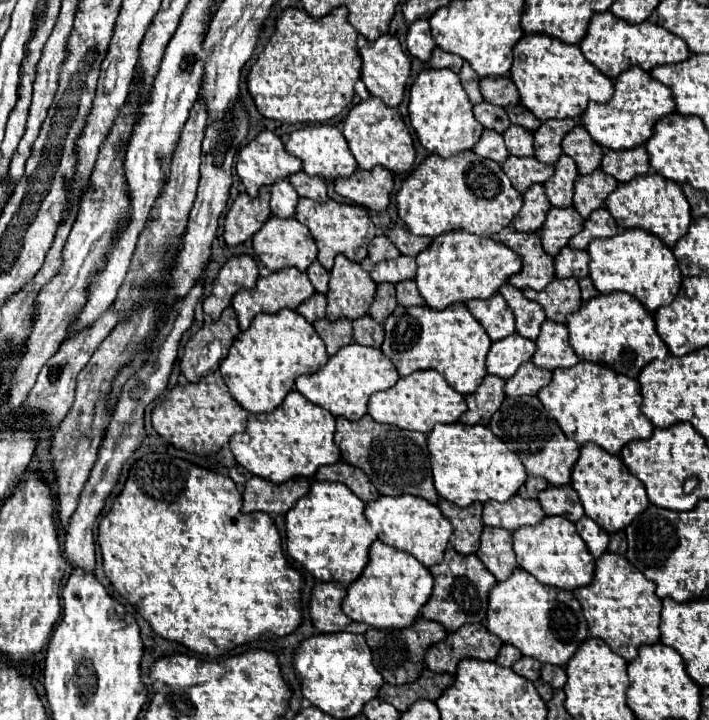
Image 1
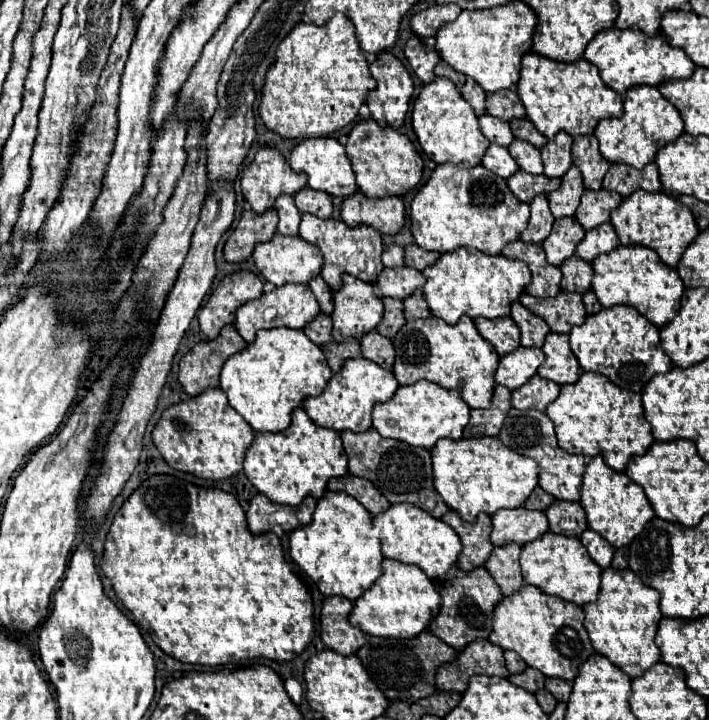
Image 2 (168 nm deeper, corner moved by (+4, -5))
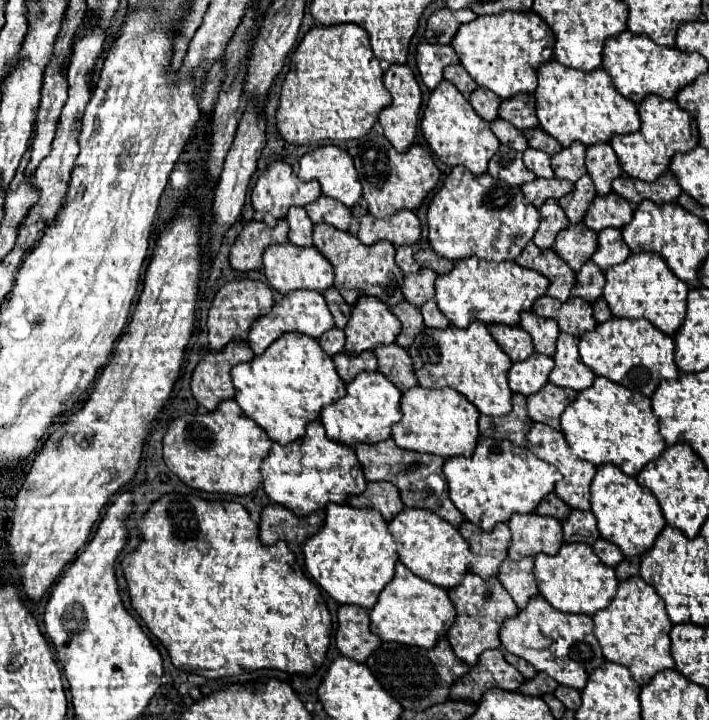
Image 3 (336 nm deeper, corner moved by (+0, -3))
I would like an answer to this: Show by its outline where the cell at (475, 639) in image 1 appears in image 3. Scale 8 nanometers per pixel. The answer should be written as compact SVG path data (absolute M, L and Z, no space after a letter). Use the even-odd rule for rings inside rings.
M485 650L479 656L477 666L469 670L457 684L451 688L451 700L471 700L475 704L481 702L481 696L491 690L507 690L517 692L525 682L521 672L505 662L501 650Z

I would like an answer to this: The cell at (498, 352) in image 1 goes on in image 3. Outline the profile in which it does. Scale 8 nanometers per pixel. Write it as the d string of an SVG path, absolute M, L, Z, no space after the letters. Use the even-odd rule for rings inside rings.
M537 352L529 360L513 364L509 370L511 390L517 394L523 394L523 396L531 396L531 394L539 392L549 382L549 374L551 374L553 366L555 366L553 358L541 356Z

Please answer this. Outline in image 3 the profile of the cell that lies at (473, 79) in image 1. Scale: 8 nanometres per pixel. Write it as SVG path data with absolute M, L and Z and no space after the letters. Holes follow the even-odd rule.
M477 88L471 96L469 96L469 104L473 106L473 110L487 122L493 122L495 118L499 118L497 110L501 100L497 96L493 96L493 92L489 92L487 88Z

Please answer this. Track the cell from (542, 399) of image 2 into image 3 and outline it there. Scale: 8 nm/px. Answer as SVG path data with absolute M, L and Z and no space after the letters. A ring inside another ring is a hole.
M545 384L545 388L537 392L537 396L527 398L527 410L529 410L531 420L547 424L553 430L561 432L561 424L559 424L561 414L577 398L577 394L579 394L577 390Z

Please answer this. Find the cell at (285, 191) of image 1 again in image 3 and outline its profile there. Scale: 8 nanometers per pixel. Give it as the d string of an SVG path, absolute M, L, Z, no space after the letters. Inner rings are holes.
M291 208L289 216L289 242L295 246L313 246L313 222L309 220L307 212L303 208Z

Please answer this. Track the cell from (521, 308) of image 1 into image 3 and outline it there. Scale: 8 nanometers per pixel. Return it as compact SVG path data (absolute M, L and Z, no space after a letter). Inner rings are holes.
M523 312L521 314L521 328L525 332L529 332L529 336L533 338L535 352L545 354L545 356L555 354L555 342L559 338L559 326L555 320L541 318L535 312Z

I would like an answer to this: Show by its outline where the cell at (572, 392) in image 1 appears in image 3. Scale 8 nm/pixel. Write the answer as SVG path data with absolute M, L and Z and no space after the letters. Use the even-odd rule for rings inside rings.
M597 378L591 388L577 396L577 400L563 412L561 428L567 444L581 460L591 462L593 466L615 464L627 476L637 476L641 468L657 460L667 448L651 400L607 378Z

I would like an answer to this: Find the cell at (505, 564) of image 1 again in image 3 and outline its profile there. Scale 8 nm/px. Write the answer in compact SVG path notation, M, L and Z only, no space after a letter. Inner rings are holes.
M525 558L519 562L505 560L499 570L499 582L511 594L519 610L527 606L527 602L539 594L535 574L533 574L533 558Z

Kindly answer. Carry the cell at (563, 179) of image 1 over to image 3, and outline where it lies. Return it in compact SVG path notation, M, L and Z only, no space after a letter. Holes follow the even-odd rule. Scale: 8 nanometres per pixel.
M583 176L581 180L575 182L573 192L569 192L569 196L563 196L559 200L559 206L565 210L567 218L571 224L579 224L589 208L589 204L595 198L595 186L593 180L589 176Z

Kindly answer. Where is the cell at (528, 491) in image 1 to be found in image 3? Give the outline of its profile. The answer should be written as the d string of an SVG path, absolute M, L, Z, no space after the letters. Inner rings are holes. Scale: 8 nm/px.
M551 492L551 494L545 496L545 500L539 504L537 514L541 514L541 516L551 516L551 518L557 518L559 522L563 522L563 520L571 514L571 508L569 508L565 502L561 502L555 492Z

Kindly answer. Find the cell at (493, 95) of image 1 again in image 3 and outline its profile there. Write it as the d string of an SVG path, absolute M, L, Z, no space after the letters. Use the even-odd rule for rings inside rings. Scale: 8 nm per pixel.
M513 96L513 100L503 100L499 118L511 122L519 130L537 128L539 120L535 114L535 96Z

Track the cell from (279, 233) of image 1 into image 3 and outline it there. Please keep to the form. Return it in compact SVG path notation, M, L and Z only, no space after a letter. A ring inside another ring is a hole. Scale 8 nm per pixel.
M289 242L277 244L277 248L267 248L263 256L263 270L269 284L281 294L295 290L315 290L323 294L333 286L333 266L321 252L317 252L317 248L297 248Z

